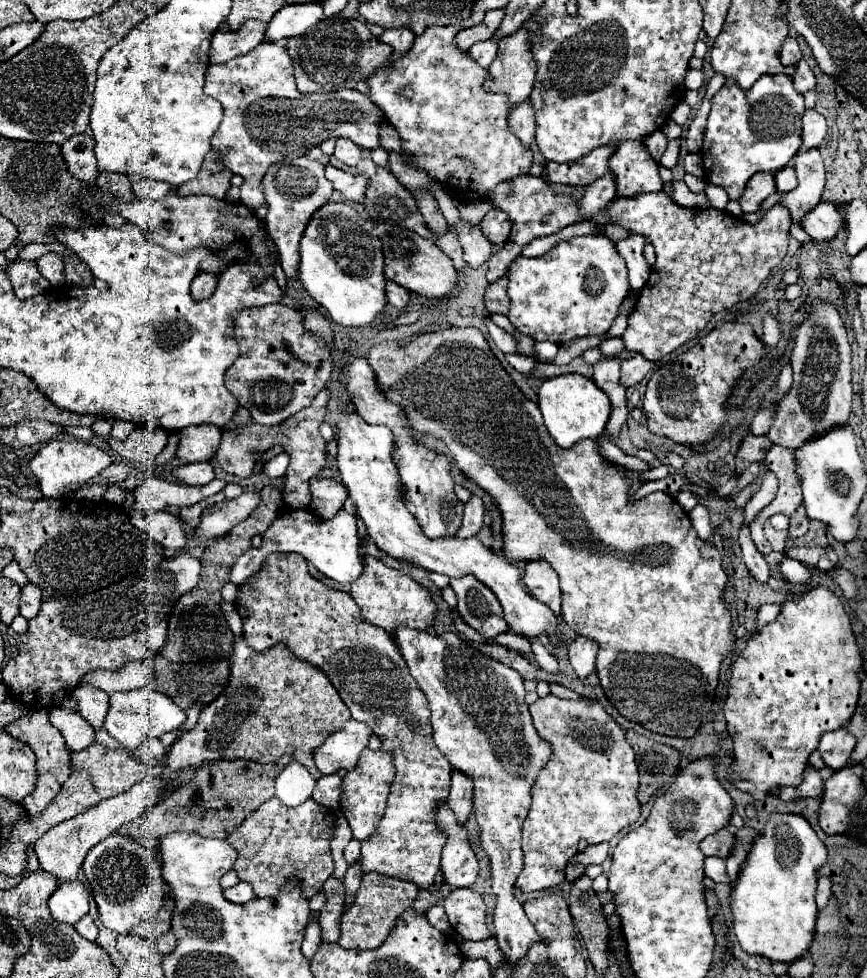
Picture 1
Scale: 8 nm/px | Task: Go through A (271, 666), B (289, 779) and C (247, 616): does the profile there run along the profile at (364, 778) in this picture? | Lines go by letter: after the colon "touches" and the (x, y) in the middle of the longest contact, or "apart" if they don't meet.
A: apart
B: apart
C: touches (387, 795)

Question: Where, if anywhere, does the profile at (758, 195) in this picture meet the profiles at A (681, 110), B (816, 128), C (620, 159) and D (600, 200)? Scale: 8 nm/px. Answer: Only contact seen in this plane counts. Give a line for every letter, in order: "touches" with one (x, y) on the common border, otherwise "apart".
A: apart
B: apart
C: apart
D: apart

